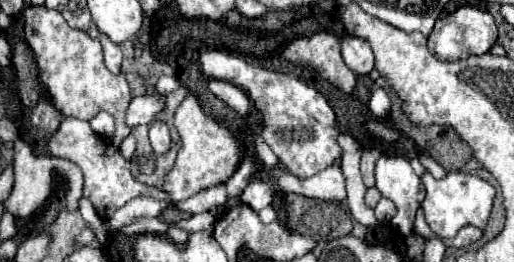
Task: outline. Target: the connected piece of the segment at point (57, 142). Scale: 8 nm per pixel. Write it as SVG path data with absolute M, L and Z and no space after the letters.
M66 117L60 123L58 131L50 137L48 149L54 157L68 159L82 169L82 173L84 173L84 197L94 205L96 213L102 219L108 217L110 205L112 205L112 209L120 209L122 205L126 205L134 197L154 197L154 199L160 199L160 201L170 201L170 195L164 193L162 189L146 187L140 181L134 181L134 177L130 173L130 163L120 155L118 147L114 147L112 141L98 137L90 129L88 121Z

